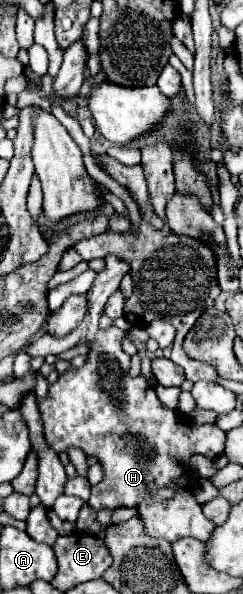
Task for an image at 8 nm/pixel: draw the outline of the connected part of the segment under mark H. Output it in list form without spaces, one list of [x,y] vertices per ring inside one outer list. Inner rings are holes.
[[[106,256],[106,268],[96,274],[92,288],[86,294],[88,310],[80,326],[60,340],[54,336],[42,336],[26,348],[32,358],[45,358],[51,353],[69,350],[78,342],[90,342],[92,346],[86,356],[88,360],[80,370],[66,370],[58,382],[52,384],[46,398],[38,398],[40,420],[44,424],[42,434],[56,454],[68,452],[68,448],[80,448],[87,457],[95,456],[100,460],[104,468],[104,480],[92,488],[92,500],[88,502],[94,510],[138,506],[138,516],[144,520],[146,532],[150,536],[166,538],[170,542],[190,536],[208,542],[216,524],[202,514],[202,508],[190,490],[174,486],[172,478],[186,472],[184,464],[188,464],[188,458],[194,454],[194,450],[200,450],[202,456],[218,456],[224,452],[226,434],[216,424],[190,428],[188,422],[178,422],[174,410],[160,406],[154,388],[144,390],[144,384],[148,382],[142,376],[128,376],[130,356],[120,348],[120,342],[126,336],[124,330],[98,328],[98,318],[102,316],[108,296],[118,290],[120,280],[128,272],[130,264],[126,260],[120,260],[118,256]],[[160,486],[174,488],[176,496],[166,502],[154,502],[152,496]]]

